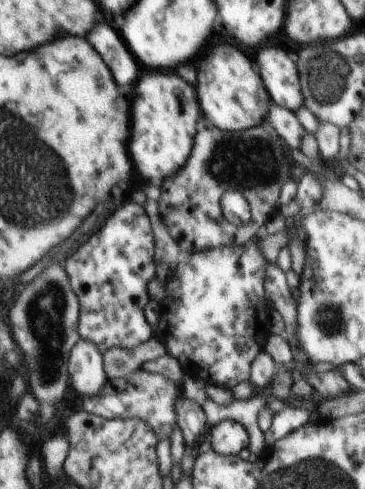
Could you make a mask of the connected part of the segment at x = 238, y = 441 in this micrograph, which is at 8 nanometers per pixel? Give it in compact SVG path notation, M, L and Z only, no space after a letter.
M223 420L211 431L211 448L217 454L238 455L241 450L249 446L247 430L235 420Z

